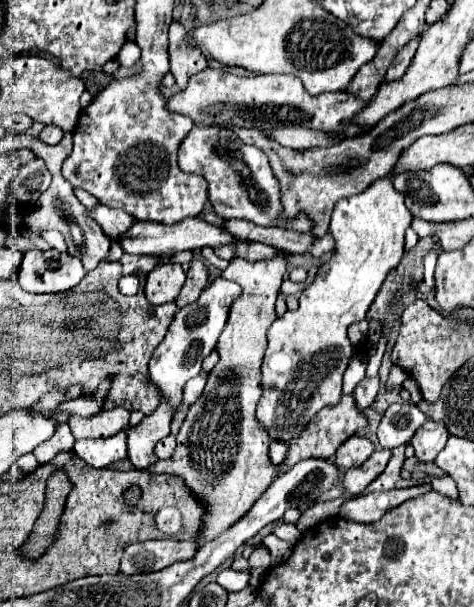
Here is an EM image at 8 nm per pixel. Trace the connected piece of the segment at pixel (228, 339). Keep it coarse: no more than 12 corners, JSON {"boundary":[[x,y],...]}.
{"boundary":[[289,252],[239,256],[243,292],[173,460],[205,500],[199,544],[275,478],[257,424],[261,360]]}

